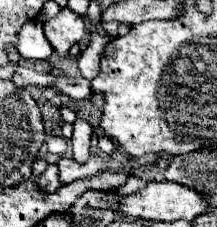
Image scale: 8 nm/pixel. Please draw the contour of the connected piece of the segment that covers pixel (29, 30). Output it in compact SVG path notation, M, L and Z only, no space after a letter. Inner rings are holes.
M37 20L27 22L19 32L19 54L27 60L47 60L54 50L45 38L43 24Z

